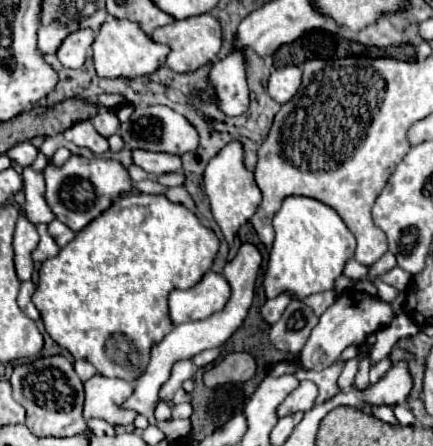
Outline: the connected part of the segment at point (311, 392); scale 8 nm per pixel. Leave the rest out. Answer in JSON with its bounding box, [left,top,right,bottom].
[277,381,317,419]

